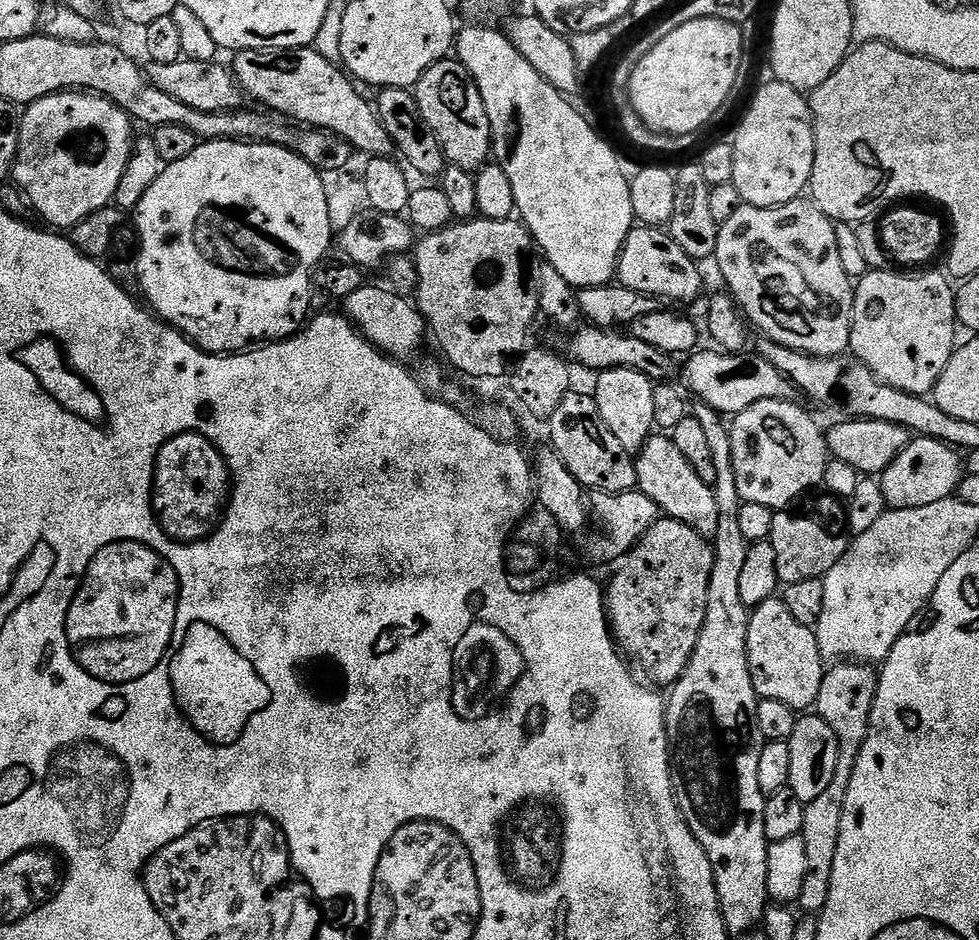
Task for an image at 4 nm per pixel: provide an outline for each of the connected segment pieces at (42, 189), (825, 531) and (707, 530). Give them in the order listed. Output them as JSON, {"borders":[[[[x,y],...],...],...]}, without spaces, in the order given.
{"borders":[[[[79,90],[44,96],[23,112],[18,120],[20,141],[11,175],[14,180],[16,176],[17,186],[28,195],[43,223],[56,230],[71,230],[90,214],[109,207],[130,162],[132,117],[107,96]]],[[[776,510],[772,513],[772,525],[768,540],[774,548],[774,562],[778,566],[781,585],[794,582],[819,580],[842,559],[849,546],[847,539],[835,536],[826,525],[804,512],[796,510]]],[[[653,434],[649,436],[640,451],[635,453],[634,459],[636,462],[636,488],[642,494],[646,494],[646,498],[650,498],[650,502],[657,504],[667,519],[677,520],[690,526],[702,537],[715,537],[718,530],[718,502],[713,485],[702,482],[702,478],[698,478],[694,468],[686,462],[686,458],[682,458],[682,452],[674,446],[667,435]]]]}

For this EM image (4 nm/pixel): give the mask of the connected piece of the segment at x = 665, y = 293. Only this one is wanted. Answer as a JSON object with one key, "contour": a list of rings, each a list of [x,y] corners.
{"contour":[[[636,226],[620,251],[615,279],[630,290],[638,290],[638,294],[654,296],[661,302],[677,300],[680,304],[688,304],[700,296],[700,287],[704,284],[700,268],[701,265],[691,260],[664,228]]]}

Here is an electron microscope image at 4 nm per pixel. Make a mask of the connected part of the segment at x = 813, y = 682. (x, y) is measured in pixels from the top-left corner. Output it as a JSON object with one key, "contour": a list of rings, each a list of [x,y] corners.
{"contour":[[[780,598],[762,602],[751,613],[748,622],[748,665],[757,697],[782,702],[793,710],[808,710],[815,705],[826,671],[826,660],[820,654],[815,631],[802,626],[802,622],[786,610]]]}

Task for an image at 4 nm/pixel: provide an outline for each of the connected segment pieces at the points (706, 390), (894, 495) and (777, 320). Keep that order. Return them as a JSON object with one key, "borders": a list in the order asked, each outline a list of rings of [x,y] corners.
{"borders":[[[[697,350],[683,361],[685,364],[682,364],[685,384],[683,387],[689,393],[692,391],[697,396],[695,399],[699,403],[710,406],[725,417],[732,418],[737,412],[754,406],[754,402],[763,400],[795,401],[797,399],[798,390],[793,384],[781,372],[774,370],[774,366],[770,366],[770,362],[766,362],[766,358],[762,358],[755,351],[711,351]]],[[[928,436],[909,439],[902,454],[898,454],[878,478],[885,505],[888,508],[913,508],[949,499],[959,489],[962,479],[962,460],[956,456],[959,456],[957,449],[941,440],[931,440]]],[[[797,198],[777,208],[755,208],[749,204],[744,204],[738,210],[734,210],[734,214],[730,214],[730,218],[726,223],[720,225],[714,264],[720,267],[720,272],[724,275],[725,282],[728,283],[729,289],[727,288],[727,291],[732,299],[736,301],[741,313],[750,321],[751,327],[755,331],[757,328],[758,331],[764,332],[760,334],[763,334],[767,339],[811,356],[842,356],[849,351],[854,284],[853,281],[848,279],[846,270],[842,270],[842,262],[838,259],[836,224],[829,220],[825,212],[812,203],[811,199]]]]}

